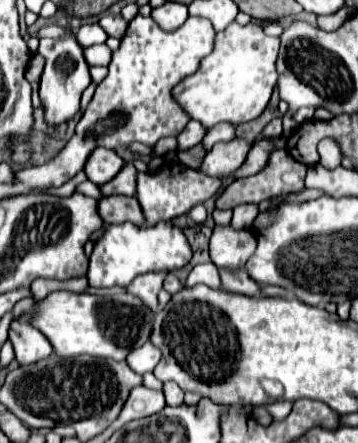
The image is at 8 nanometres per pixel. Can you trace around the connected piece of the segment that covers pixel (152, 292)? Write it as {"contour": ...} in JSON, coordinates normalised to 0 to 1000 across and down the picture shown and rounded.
{"contour":[[[397,616],[391,625],[380,625],[380,634],[369,634],[369,643],[352,648],[352,661],[391,670],[391,679],[402,679],[402,688],[413,688],[413,698],[425,698],[430,707],[441,688],[436,666],[453,652],[458,625],[464,616]]]}

